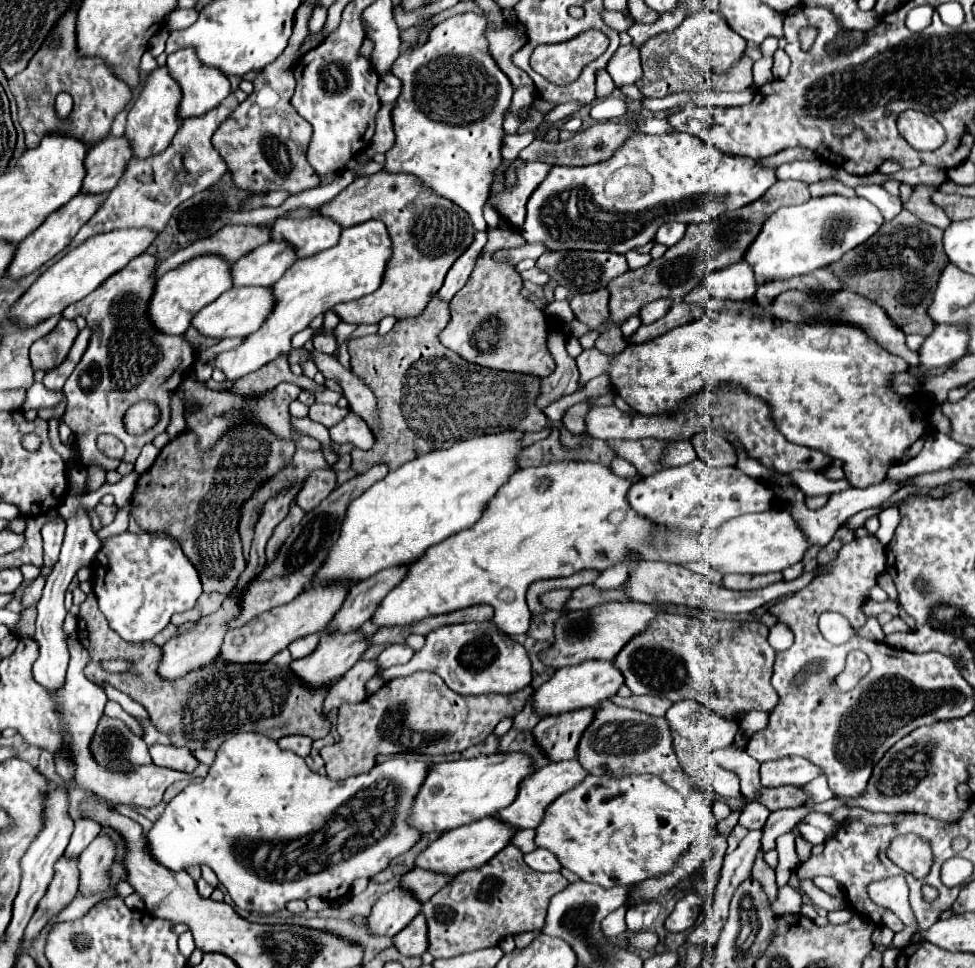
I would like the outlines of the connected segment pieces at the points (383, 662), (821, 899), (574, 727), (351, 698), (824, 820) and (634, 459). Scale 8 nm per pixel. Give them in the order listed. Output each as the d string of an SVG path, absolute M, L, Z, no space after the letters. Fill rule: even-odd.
M391 645L391 647L387 647L379 657L377 657L377 661L379 661L379 667L381 669L387 669L387 667L391 667L391 665L399 665L399 663L407 663L411 657L413 657L413 649L409 647L409 645Z
M805 879L800 881L800 888L808 888L808 891L810 891L810 899L812 900L812 904L824 908L828 912L841 910L847 907L847 903L844 898L833 898L821 889L818 890L812 880Z
M595 707L575 709L561 715L545 715L533 729L537 743L551 761L575 759L583 731L595 719Z
M359 661L351 667L351 671L347 671L347 675L343 675L343 679L339 679L339 683L335 683L325 699L325 707L323 713L329 713L333 707L341 707L343 703L363 703L367 699L365 693L365 683L375 677L379 671L377 661Z
M809 813L799 823L807 823L807 825L821 827L827 833L827 837L831 837L831 833L835 833L835 827L837 827L837 823L829 815L825 815L825 813Z
M643 439L643 441L607 441L611 449L631 461L641 477L647 477L655 471L659 471L659 459L663 453L663 447L667 443L655 443L655 439Z

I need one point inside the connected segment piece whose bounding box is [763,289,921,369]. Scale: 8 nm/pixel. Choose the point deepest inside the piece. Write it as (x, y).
(845, 305)

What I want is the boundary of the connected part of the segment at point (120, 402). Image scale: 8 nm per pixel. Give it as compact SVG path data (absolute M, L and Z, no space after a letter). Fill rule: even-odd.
M143 253L135 257L123 271L109 277L93 293L83 297L79 303L69 305L62 316L67 319L85 317L87 327L93 331L89 347L83 359L77 363L75 371L65 381L63 393L67 397L65 423L79 433L75 437L75 447L79 451L79 461L99 463L103 469L117 469L121 461L135 463L141 447L151 443L157 433L163 433L171 421L171 393L187 377L195 363L195 351L185 335L161 333L147 315L149 301L155 289L157 257ZM117 383L137 383L133 389L119 389ZM141 399L157 401L163 417L147 435L133 437L123 431L123 415L127 407ZM101 433L115 435L125 445L123 459L111 459L97 449L97 437Z

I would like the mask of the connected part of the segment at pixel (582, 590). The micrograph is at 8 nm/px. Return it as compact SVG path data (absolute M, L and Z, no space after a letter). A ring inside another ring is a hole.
M581 585L573 591L573 595L567 601L567 611L575 611L575 609L591 609L595 605L607 603L607 601L627 601L627 595L623 595L623 589L615 589L615 591L597 591L591 585Z

